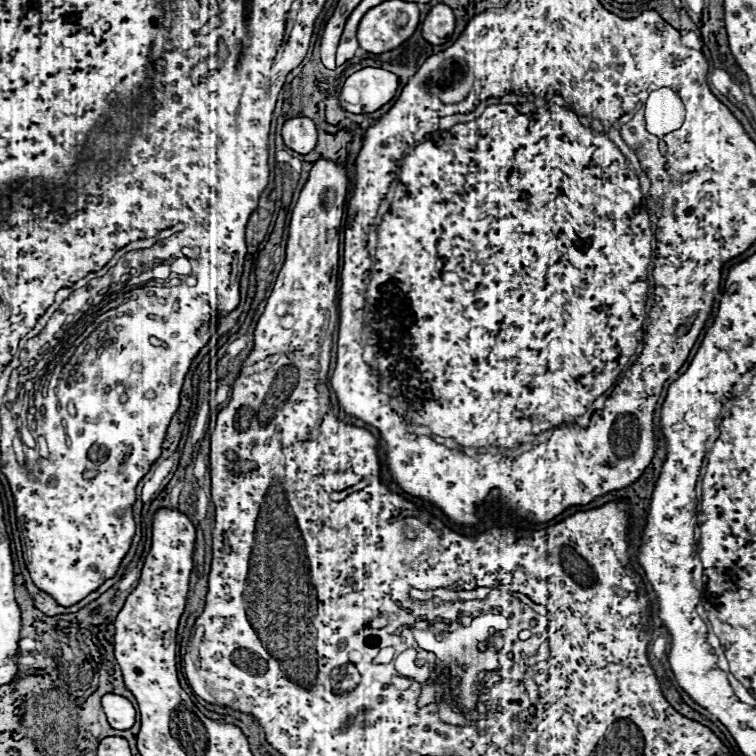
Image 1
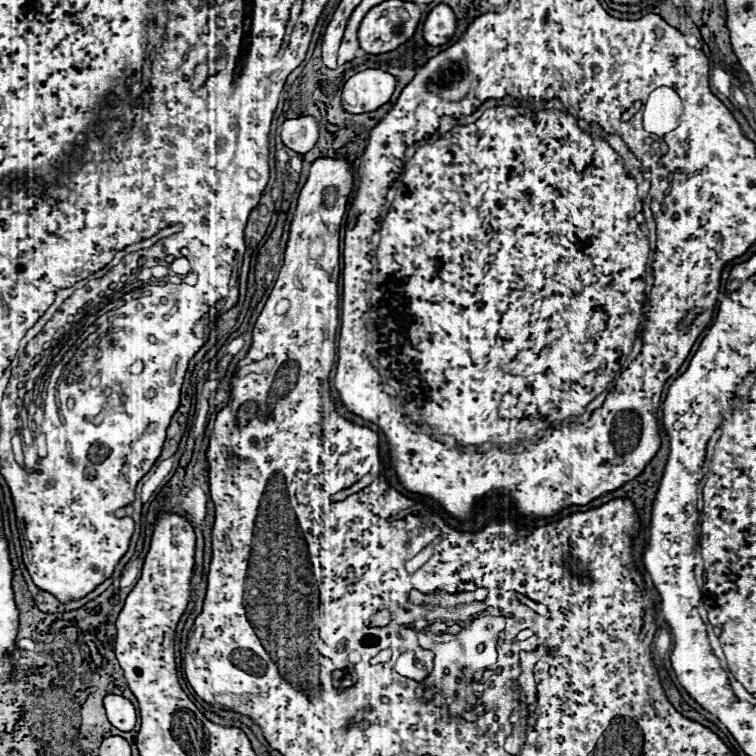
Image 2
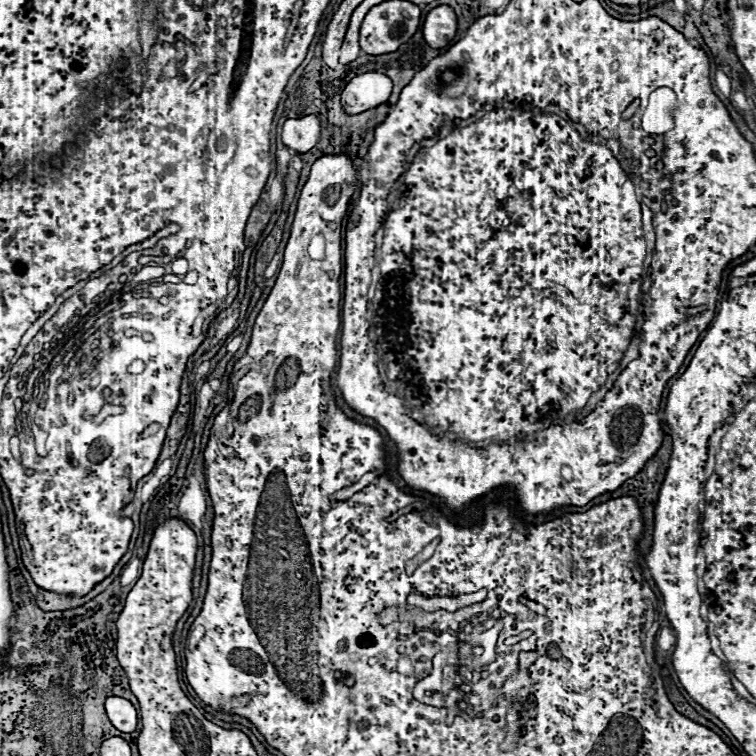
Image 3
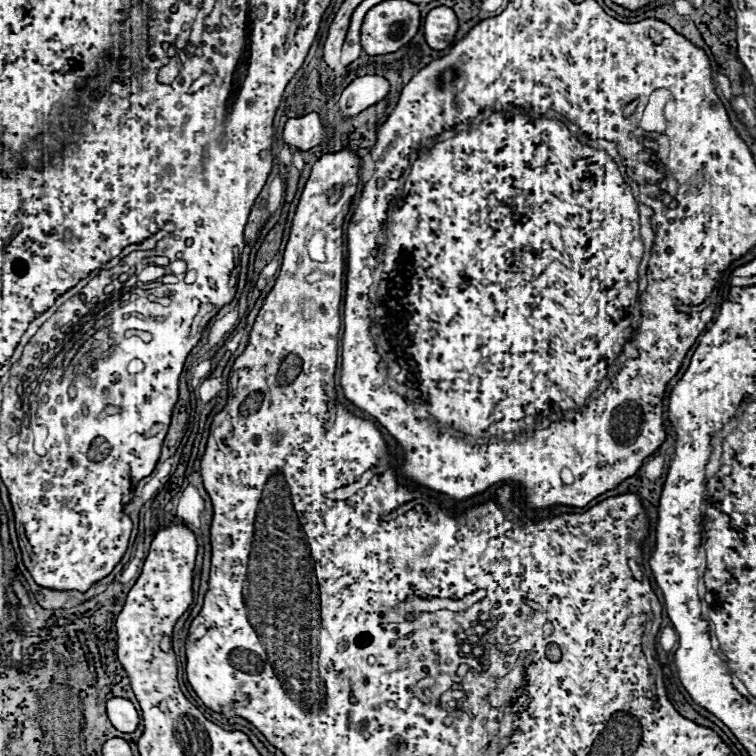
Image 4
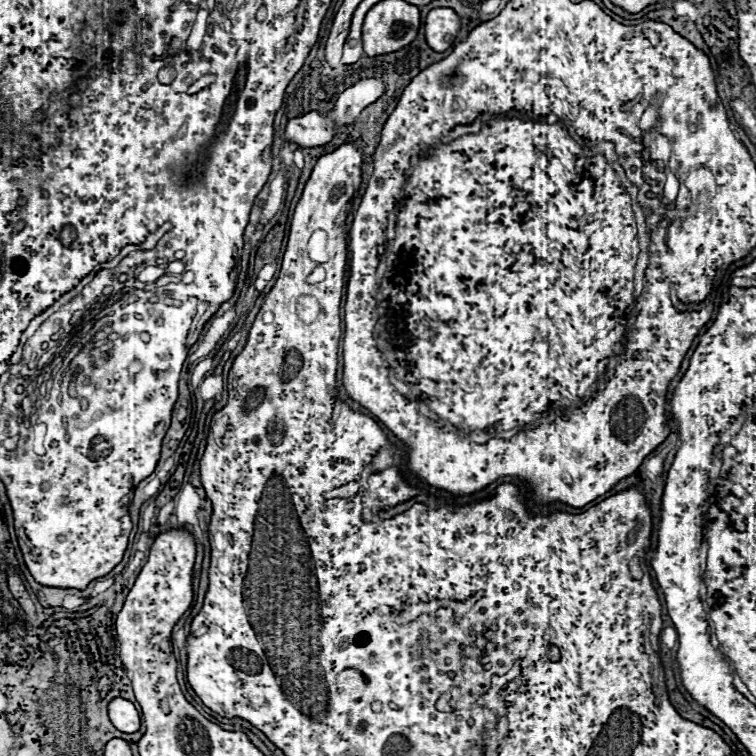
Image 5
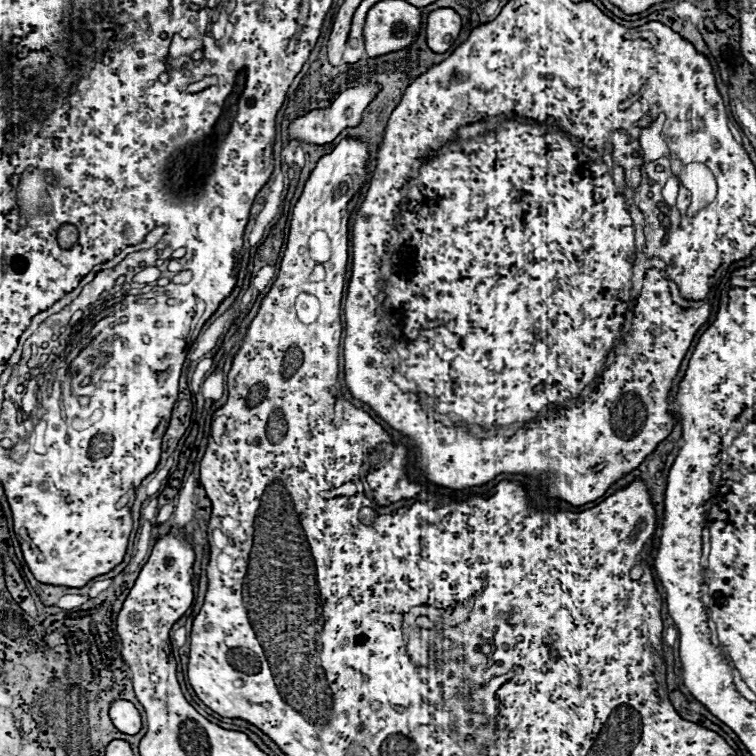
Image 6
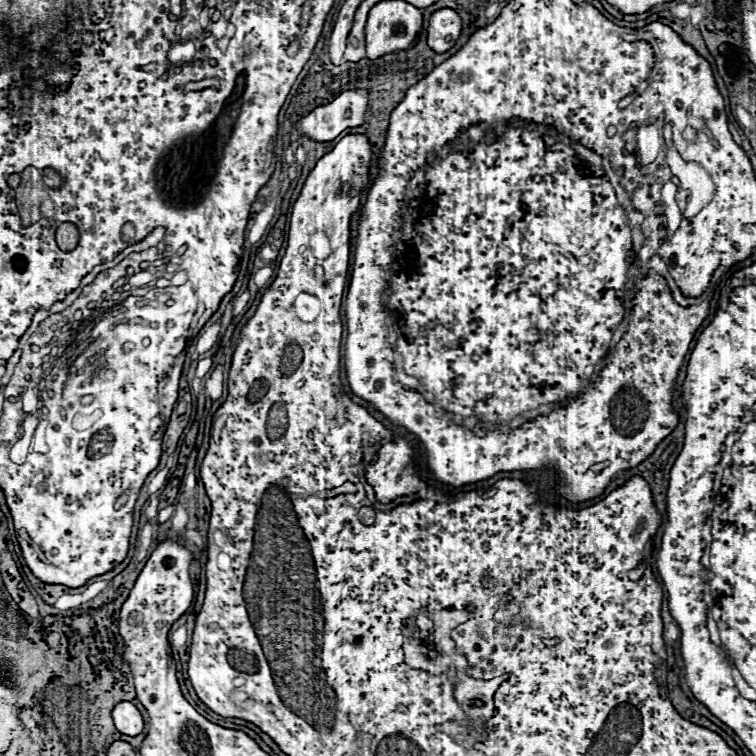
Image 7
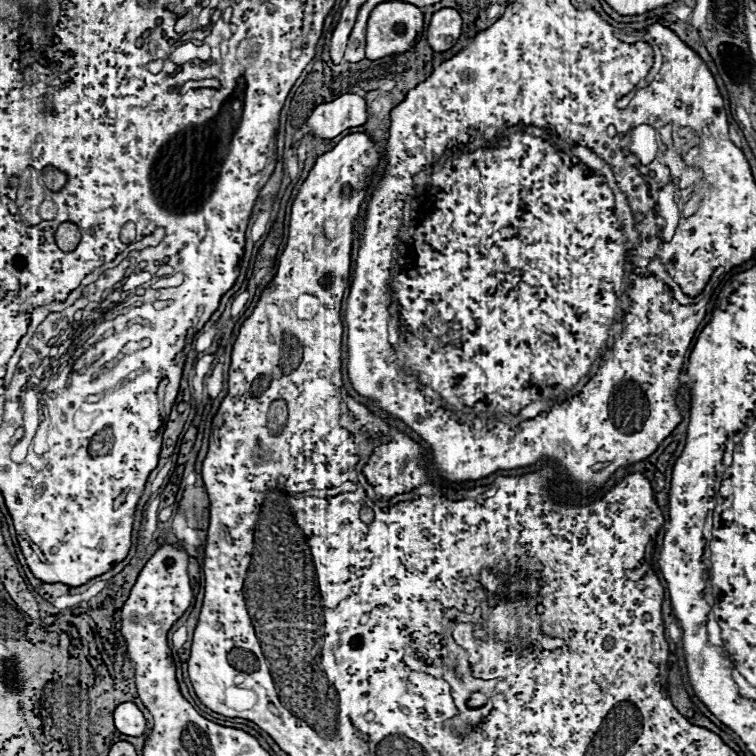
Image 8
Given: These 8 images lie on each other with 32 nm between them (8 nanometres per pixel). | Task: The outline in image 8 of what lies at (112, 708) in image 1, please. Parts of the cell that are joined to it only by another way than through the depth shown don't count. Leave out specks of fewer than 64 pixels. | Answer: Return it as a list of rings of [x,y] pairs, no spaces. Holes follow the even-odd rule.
[[[124,702],[114,710],[116,728],[126,736],[142,736],[148,728],[148,722],[140,708],[134,702]]]

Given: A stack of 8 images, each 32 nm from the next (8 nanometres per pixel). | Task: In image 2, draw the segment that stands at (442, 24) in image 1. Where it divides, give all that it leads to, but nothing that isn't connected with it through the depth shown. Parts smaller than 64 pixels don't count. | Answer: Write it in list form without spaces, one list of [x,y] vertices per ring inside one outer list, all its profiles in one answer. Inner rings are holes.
[[[440,4],[430,10],[430,14],[424,20],[424,40],[432,46],[442,46],[446,44],[454,32],[456,32],[456,16],[450,6]]]

